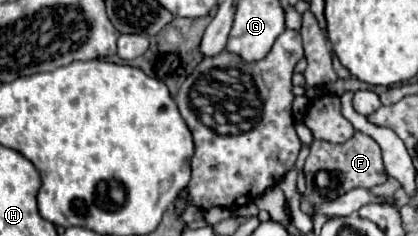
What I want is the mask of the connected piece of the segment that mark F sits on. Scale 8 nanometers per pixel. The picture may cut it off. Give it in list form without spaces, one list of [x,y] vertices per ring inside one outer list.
[[[355,132],[353,138],[349,138],[343,144],[315,140],[305,160],[305,176],[307,176],[307,190],[303,194],[303,202],[317,206],[335,200],[353,188],[373,188],[387,180],[387,172],[381,160],[381,148],[371,136],[363,132]]]

